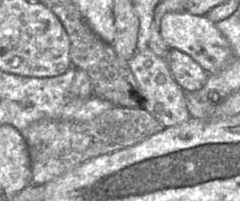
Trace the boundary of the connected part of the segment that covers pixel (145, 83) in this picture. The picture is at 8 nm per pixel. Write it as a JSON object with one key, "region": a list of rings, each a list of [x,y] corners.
{"region":[[[148,48],[142,51],[136,50],[135,55],[127,61],[127,64],[136,83],[136,94],[142,99],[140,108],[153,115],[165,127],[184,123],[191,118],[181,87],[174,80],[165,59],[158,57]]]}

